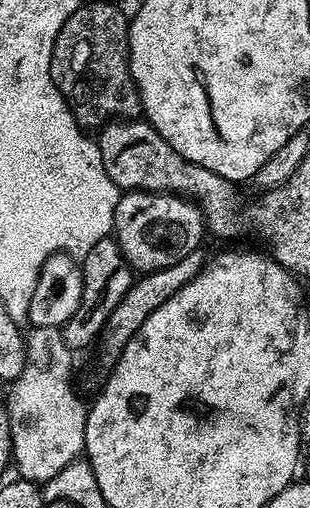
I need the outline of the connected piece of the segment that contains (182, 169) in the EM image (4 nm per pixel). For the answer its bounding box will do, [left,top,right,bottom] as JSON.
[98,121,237,239]

